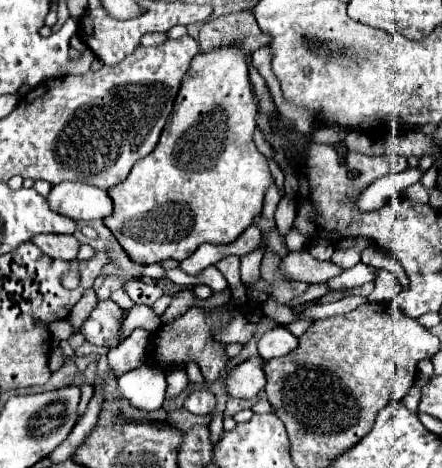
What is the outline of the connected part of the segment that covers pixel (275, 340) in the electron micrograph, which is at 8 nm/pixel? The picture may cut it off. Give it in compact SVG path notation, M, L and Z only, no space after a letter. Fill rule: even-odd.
M277 326L263 334L263 338L257 344L257 350L259 350L259 356L267 362L271 358L289 354L291 350L295 350L295 346L297 346L297 338L291 332L287 332L285 328Z

